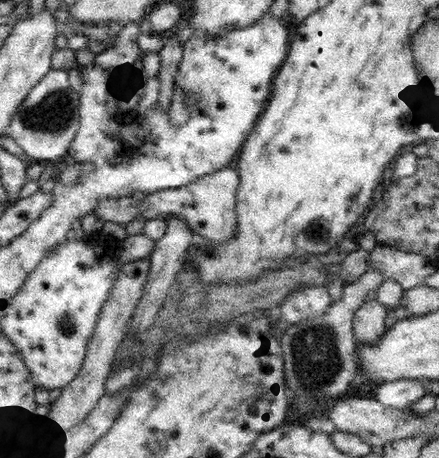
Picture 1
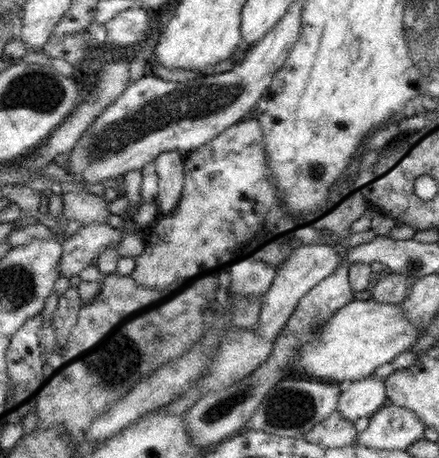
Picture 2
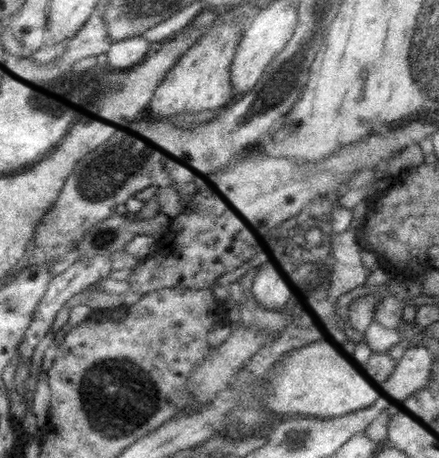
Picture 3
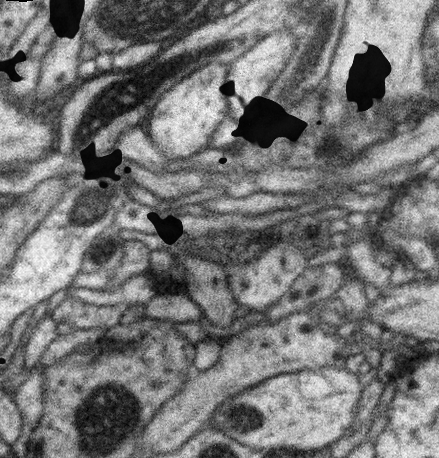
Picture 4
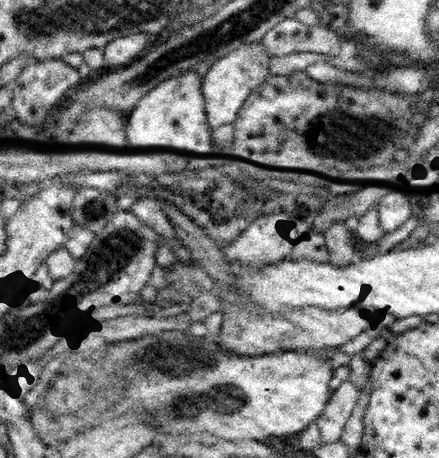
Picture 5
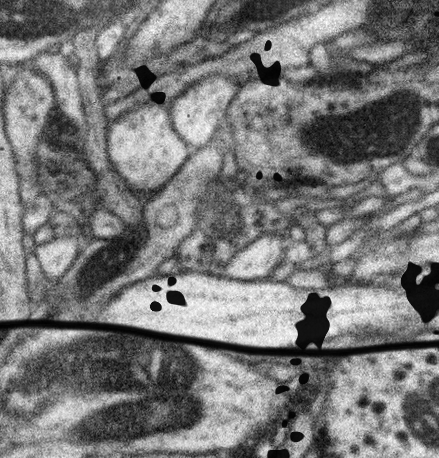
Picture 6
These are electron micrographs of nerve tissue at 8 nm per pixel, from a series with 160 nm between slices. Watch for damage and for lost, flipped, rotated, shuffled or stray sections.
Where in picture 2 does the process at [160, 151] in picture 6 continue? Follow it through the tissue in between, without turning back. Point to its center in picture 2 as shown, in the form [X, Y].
[207, 29]

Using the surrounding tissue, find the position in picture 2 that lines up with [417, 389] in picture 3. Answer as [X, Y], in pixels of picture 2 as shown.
[417, 337]

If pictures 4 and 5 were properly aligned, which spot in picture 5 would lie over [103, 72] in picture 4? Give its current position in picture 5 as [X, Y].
[91, 66]

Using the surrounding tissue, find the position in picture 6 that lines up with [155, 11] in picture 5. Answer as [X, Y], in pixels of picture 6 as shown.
[140, 9]

